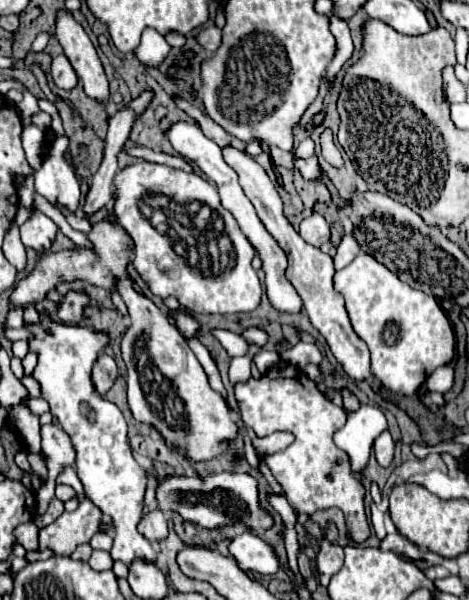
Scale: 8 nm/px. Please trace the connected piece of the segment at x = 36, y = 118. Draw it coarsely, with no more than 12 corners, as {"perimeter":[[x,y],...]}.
{"perimeter":[[43,111],[22,118],[24,127],[33,123],[43,131],[51,126],[51,116]]}

